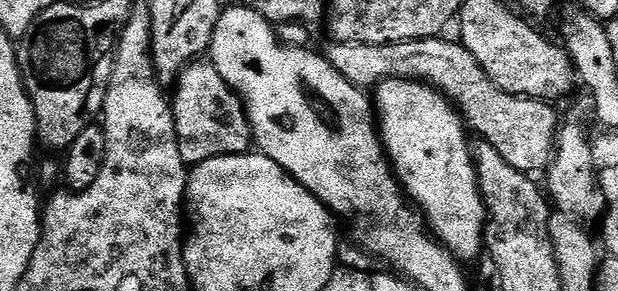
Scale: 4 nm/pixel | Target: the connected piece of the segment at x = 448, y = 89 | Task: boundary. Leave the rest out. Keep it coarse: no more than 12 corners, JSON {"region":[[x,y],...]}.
{"region":[[455,38],[329,42],[350,85],[415,79],[506,165],[547,172],[562,119],[511,95]]}

